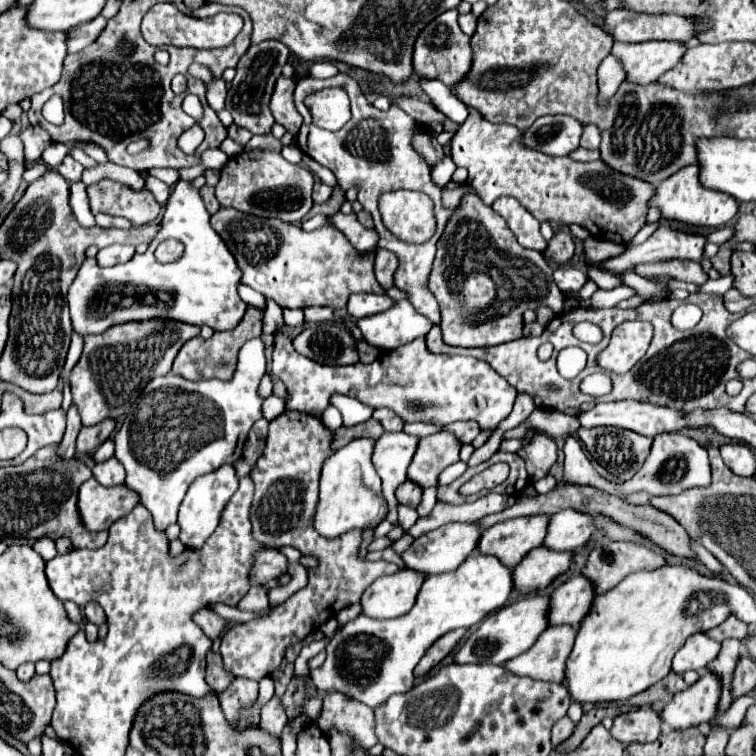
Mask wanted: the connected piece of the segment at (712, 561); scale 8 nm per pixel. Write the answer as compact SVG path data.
M692 542L692 550L698 554L698 558L702 560L702 564L706 566L706 568L710 568L714 574L722 574L722 566L720 566L720 562L710 554L710 552L706 552L704 548L700 548L700 544L698 542Z

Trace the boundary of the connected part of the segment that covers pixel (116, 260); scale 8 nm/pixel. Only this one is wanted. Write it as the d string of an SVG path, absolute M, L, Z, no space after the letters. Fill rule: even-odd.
M108 246L108 248L102 248L96 256L98 264L100 266L114 266L114 264L120 264L120 262L128 262L132 256L134 256L136 248L134 246Z

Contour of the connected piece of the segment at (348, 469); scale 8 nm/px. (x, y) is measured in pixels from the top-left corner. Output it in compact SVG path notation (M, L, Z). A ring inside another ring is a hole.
M356 438L324 462L320 476L320 500L314 512L314 530L318 530L320 536L340 538L354 528L362 532L374 530L386 518L388 506L382 496L382 480L370 462L374 442L376 440L370 438Z

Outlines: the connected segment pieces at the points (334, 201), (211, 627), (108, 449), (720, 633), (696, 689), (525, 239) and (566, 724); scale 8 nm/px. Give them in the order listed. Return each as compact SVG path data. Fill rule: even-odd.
M335 186L332 191L332 195L327 202L323 204L314 204L308 214L305 216L305 219L314 217L317 214L324 214L327 216L332 216L340 211L340 208L346 200L344 192L340 186Z
M200 608L200 610L192 616L192 620L204 630L204 634L206 634L210 640L214 640L216 636L220 636L220 632L222 632L224 626L226 626L226 620L222 620L220 616L216 616L216 612L212 612L212 610L208 610L208 608Z
M106 440L106 442L104 442L104 444L94 452L92 458L94 458L94 462L98 464L98 462L108 460L112 454L114 454L114 442L112 442L112 440Z
M726 618L726 622L722 622L720 626L712 628L712 630L706 630L706 636L710 636L712 640L718 640L722 642L724 638L738 638L738 640L744 640L748 634L748 626L744 622L740 622L738 618Z
M706 672L696 684L688 686L682 692L676 692L662 708L660 718L672 730L686 730L690 726L708 724L714 718L718 706L720 682L714 674Z
M498 198L498 202L494 202L494 212L498 212L506 220L508 228L524 248L538 252L546 248L546 240L540 234L540 222L530 212L522 210L522 206L514 202L514 198Z
M564 716L562 720L558 720L552 728L552 746L556 748L558 744L562 744L566 738L570 738L570 734L574 732L574 724L570 722L568 716Z

